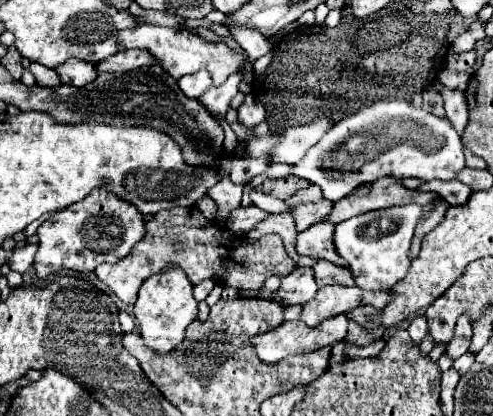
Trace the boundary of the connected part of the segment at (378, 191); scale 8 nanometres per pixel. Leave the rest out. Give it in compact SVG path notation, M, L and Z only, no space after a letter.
M385 177L371 185L359 187L351 195L335 201L331 213L323 221L335 225L339 221L345 221L349 217L355 217L355 215L361 215L367 211L375 211L375 209L387 209L387 207L407 205L407 203L427 205L427 201L433 201L433 197L437 197L437 195L405 189L401 185L401 181Z

